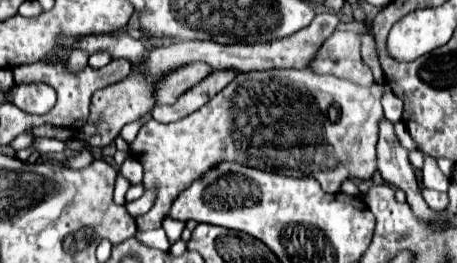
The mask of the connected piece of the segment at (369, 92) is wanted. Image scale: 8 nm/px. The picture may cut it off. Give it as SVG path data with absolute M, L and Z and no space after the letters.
M269 69L239 73L223 91L219 91L199 111L175 123L147 121L131 143L133 157L143 165L143 185L157 187L157 199L149 213L137 217L137 231L159 229L177 195L199 179L207 169L223 161L237 161L251 167L261 167L289 177L315 177L325 193L337 193L345 177L369 177L377 171L375 145L379 123L383 119L381 97L385 89L377 83L359 87L335 75L317 75L309 69Z

